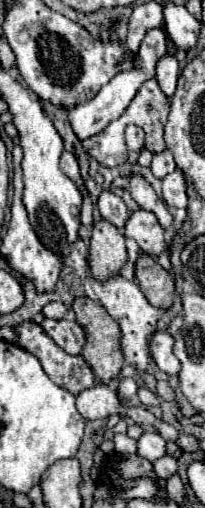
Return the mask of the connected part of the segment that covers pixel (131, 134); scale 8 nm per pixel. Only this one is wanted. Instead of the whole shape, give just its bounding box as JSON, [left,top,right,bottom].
[125,124,145,166]

